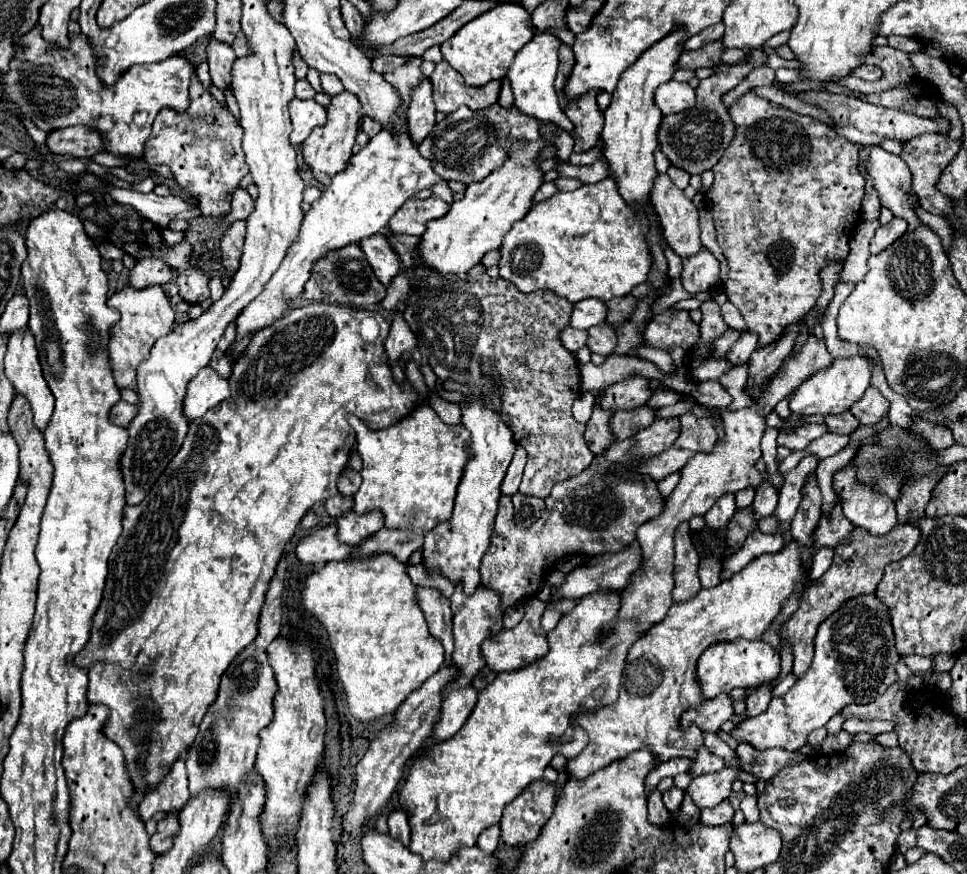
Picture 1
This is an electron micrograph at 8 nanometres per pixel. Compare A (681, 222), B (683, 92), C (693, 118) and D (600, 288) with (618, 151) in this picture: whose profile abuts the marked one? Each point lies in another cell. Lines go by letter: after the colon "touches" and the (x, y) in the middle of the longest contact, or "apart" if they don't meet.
A: touches (651, 188)
B: touches (653, 96)
C: touches (658, 128)
D: touches (622, 196)

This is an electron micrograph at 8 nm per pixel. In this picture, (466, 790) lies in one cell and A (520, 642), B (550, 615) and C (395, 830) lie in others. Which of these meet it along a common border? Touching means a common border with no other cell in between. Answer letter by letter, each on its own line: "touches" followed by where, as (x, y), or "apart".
A: touches (529, 663)
B: touches (556, 624)
C: touches (408, 823)

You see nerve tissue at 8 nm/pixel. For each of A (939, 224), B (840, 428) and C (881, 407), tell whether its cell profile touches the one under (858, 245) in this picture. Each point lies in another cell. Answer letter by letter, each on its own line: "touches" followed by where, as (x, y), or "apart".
A: apart
B: apart
C: apart

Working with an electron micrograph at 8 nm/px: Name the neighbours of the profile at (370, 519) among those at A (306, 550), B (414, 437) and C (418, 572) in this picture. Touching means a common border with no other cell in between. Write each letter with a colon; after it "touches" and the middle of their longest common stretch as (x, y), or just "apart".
A: touches (338, 538)
B: touches (371, 510)
C: apart

